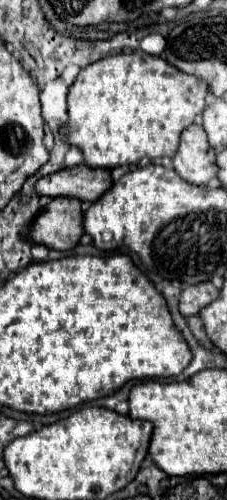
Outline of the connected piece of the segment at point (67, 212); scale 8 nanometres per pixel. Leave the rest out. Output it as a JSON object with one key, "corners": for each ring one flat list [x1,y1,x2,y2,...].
{"corners":[[53,198,37,214,31,240,53,250,73,250,83,234,83,210,75,198]]}

